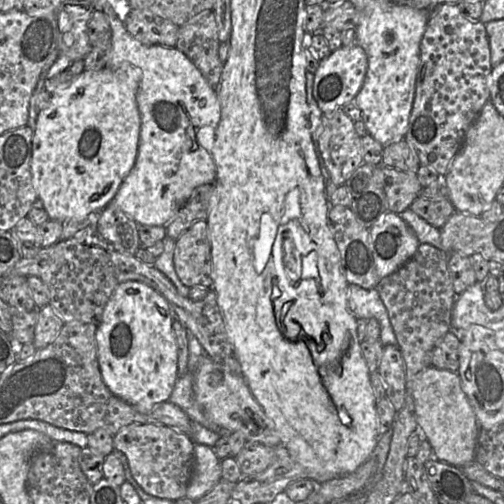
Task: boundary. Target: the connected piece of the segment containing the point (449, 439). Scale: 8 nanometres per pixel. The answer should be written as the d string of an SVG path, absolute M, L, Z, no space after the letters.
M426 368L413 383L416 421L433 448L437 460L461 468L475 460L479 424L474 410L461 387L458 372Z

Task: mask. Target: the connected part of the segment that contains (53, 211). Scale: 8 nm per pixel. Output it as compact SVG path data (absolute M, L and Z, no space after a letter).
M122 64L118 69L104 67L97 71L85 70L66 86L54 91L49 106L39 111L36 127L33 131L30 166L33 186L38 199L42 201L49 215L49 220L58 221L62 224L67 221L84 221L89 214L100 212L114 198L121 183L133 168L137 157L140 135L140 113L136 101L136 92L141 76L141 69L132 64Z

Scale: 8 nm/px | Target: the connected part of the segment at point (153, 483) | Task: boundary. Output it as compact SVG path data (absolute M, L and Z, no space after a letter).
M132 423L113 435L113 451L121 453L133 479L149 495L176 501L185 498L194 470L193 440L164 425Z

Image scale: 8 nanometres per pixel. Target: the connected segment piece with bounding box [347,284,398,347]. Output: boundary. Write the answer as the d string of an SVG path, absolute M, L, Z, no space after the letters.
M350 284L348 287L348 309L356 319L375 318L380 325L380 342L398 347L387 308L381 299L376 287L364 289L358 285Z

